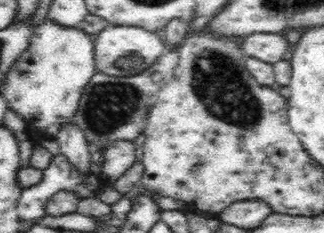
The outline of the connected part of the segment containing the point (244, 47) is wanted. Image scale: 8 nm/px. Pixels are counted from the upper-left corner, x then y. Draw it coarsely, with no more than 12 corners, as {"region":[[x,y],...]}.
{"region":[[253,33],[239,46],[245,57],[274,64],[290,43],[283,33]]}

